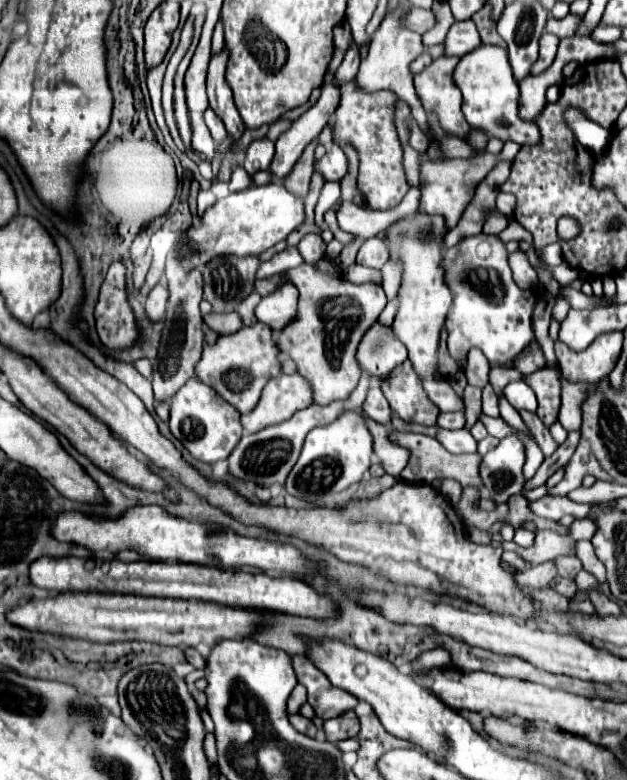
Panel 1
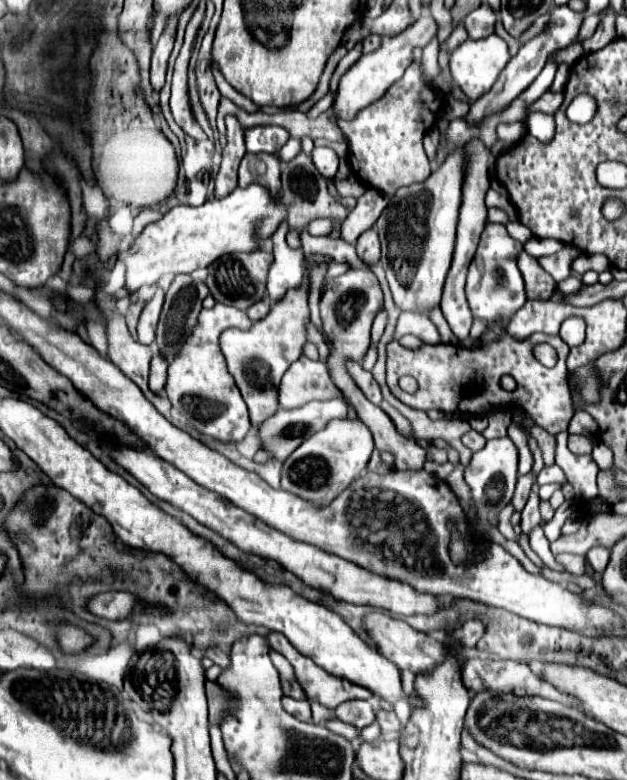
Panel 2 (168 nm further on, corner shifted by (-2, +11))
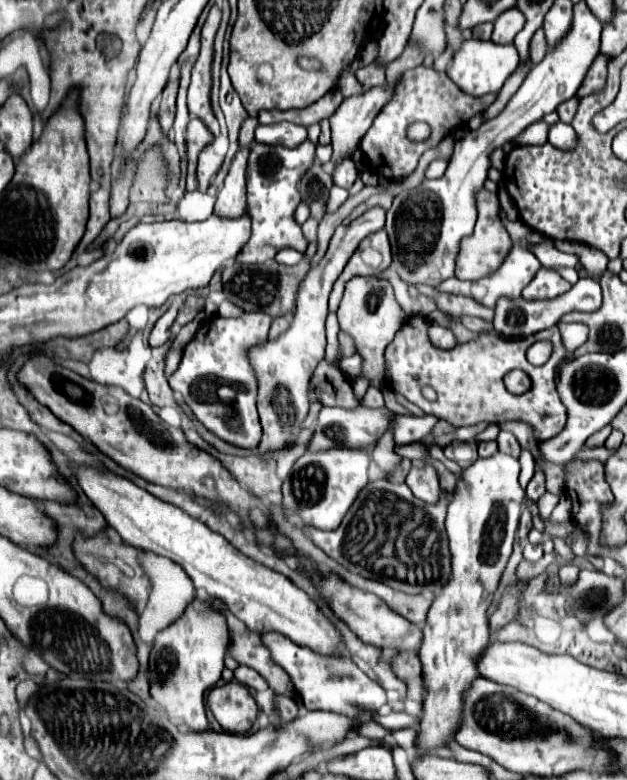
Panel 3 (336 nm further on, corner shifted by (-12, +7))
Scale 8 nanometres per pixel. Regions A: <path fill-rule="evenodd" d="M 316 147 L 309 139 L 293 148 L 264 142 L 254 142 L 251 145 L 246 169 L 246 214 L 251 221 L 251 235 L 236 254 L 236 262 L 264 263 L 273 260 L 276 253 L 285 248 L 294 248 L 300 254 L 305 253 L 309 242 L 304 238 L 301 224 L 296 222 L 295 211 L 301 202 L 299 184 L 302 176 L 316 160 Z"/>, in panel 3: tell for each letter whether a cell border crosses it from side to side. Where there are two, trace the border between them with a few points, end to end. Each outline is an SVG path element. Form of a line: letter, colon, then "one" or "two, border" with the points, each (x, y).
A: one

